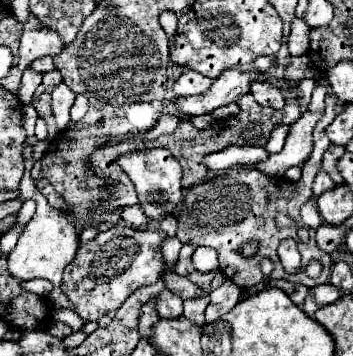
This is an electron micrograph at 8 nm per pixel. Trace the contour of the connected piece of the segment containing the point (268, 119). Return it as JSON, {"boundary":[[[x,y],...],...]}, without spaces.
{"boundary":[[[294,89],[287,93],[286,101],[282,109],[274,110],[262,105],[254,103],[254,97],[250,93],[246,93],[244,97],[238,99],[240,105],[240,115],[234,117],[226,117],[226,119],[218,119],[214,121],[208,129],[196,129],[188,119],[182,119],[178,129],[170,135],[162,135],[156,141],[160,143],[160,147],[168,149],[172,153],[172,157],[176,157],[176,161],[182,165],[184,169],[184,187],[190,187],[192,183],[200,183],[206,179],[206,165],[204,165],[204,155],[212,153],[212,151],[220,151],[228,145],[258,145],[264,147],[266,139],[274,127],[274,123],[294,123],[301,116],[301,100],[298,92]]]}

